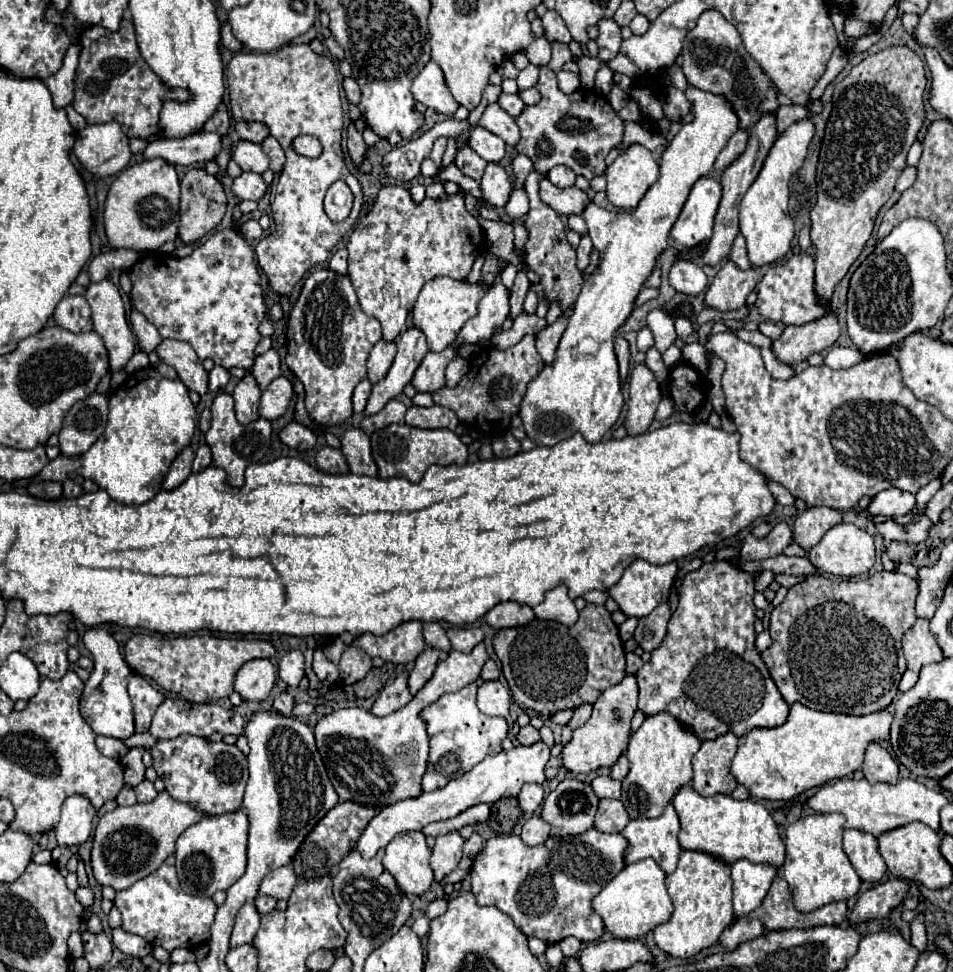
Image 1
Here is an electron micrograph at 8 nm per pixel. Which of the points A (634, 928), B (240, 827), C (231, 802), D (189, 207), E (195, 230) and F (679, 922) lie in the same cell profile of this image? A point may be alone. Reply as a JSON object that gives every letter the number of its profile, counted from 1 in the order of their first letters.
{"A":1,"B":2,"C":3,"D":4,"E":4,"F":5}

